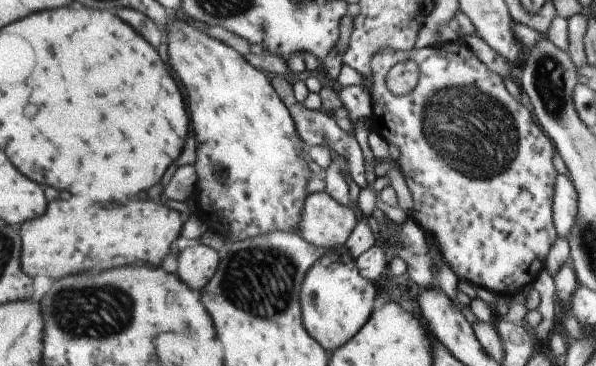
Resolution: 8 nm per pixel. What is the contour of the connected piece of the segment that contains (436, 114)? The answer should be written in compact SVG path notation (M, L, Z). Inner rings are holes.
M457 39L453 42L438 43L427 48L412 48L411 50L382 50L372 62L373 65L373 90L372 96L372 129L376 130L384 139L395 144L400 149L400 159L398 165L405 175L410 191L413 193L414 207L409 213L413 220L422 226L426 234L434 236L438 240L441 254L448 262L452 271L470 282L476 283L480 287L485 287L492 293L512 297L522 293L524 285L530 285L538 271L542 269L544 257L550 249L550 243L557 237L552 227L550 215L550 195L554 197L554 183L557 171L552 165L552 153L554 148L548 141L549 136L540 131L540 127L534 127L534 121L526 109L525 101L512 97L510 91L506 89L504 78L493 72L491 68L479 58L471 45L464 39ZM400 61L414 61L420 69L418 85L407 95L394 95L386 87L386 77L388 71L400 63Z

